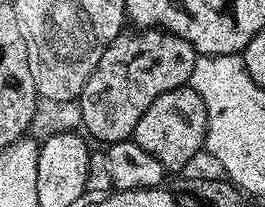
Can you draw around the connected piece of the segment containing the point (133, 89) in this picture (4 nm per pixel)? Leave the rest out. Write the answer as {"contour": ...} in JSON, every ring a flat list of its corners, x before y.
{"contour":[[161,28,120,32,109,50,101,54,101,62,97,62,95,72,89,74,89,82,85,82,85,90,79,95,77,107,83,119,82,131,92,141,100,140,103,146,132,139,141,114,153,106,153,101,190,81,196,59,192,44]]}

